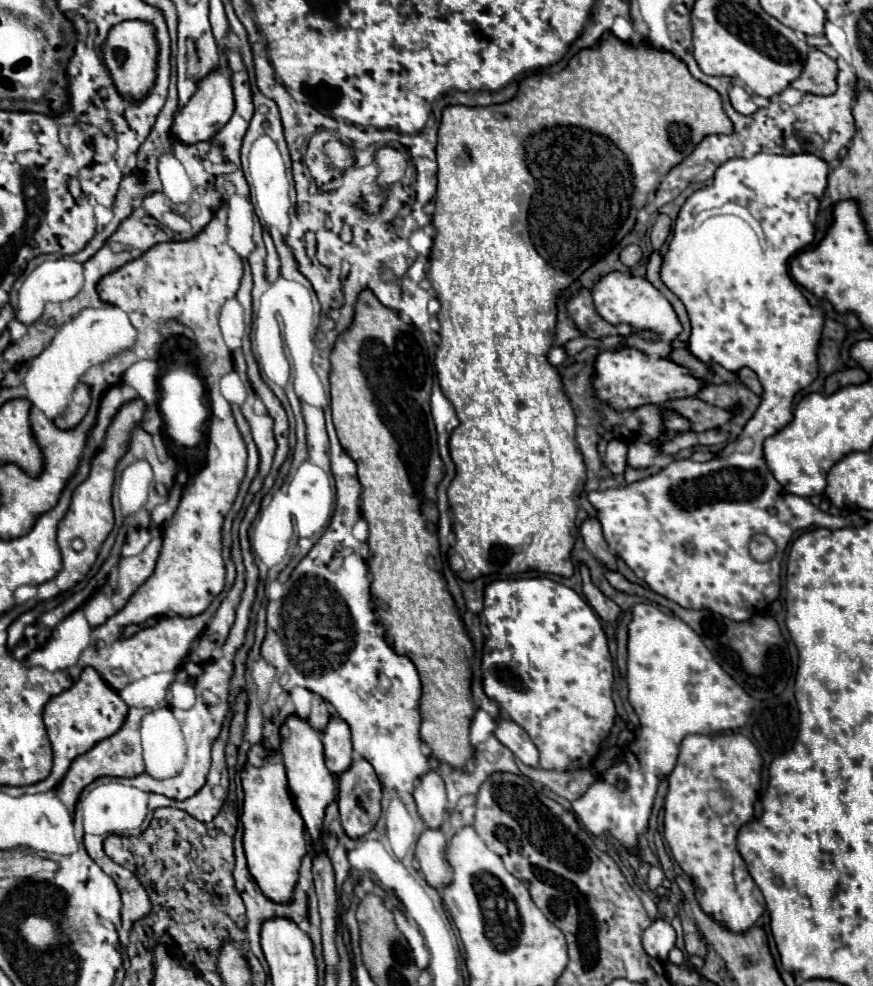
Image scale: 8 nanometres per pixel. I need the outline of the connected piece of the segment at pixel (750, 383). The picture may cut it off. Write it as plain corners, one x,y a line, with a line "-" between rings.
742,368
742,370
738,372
738,378
740,378
740,382
746,384
756,396
760,396
760,380
758,380
758,376
756,376
754,370
750,370
750,368

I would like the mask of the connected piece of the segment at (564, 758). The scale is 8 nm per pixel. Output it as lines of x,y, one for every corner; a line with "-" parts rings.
524,578
524,580
498,580
486,586
484,590
484,618
486,618
486,626
490,630
490,634
486,636
486,646
484,646
484,658
482,658
482,674
484,674
484,692
488,698
496,700
500,710
514,720
520,728
526,730
526,734
530,736
530,740
536,744
538,752
540,752
540,766
546,770
570,770
570,768
588,768
592,764
594,754
600,752
600,742
606,740
606,736
610,734
610,728
614,724
614,716
616,716
616,708
614,708
614,700
612,699
612,686
614,683
612,658
608,652
608,644
606,644
606,634
594,614
594,610
588,606
588,602
576,594
574,590
570,590
564,584
558,584
554,580
548,578

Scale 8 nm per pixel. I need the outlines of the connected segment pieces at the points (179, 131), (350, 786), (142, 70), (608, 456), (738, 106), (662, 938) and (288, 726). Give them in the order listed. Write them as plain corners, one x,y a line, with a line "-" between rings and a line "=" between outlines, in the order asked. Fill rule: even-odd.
216,68
212,74
208,74
204,80
198,82
196,94
176,114
176,118
172,122
172,128
170,128
170,134
172,134
174,140
178,140
186,146
202,142
202,140
210,140
230,120
232,112
234,112
234,94
232,94
230,76
226,74
224,68
=
358,758
352,762
352,766
338,776
338,788
340,788
340,798
338,798
338,808
340,808
340,822
344,832
356,840
362,838
366,832
370,832
378,818
380,818
380,798
382,798
382,786
372,770
372,766
=
130,20
114,26
108,34
108,42
102,54
104,54
104,64
108,66
120,94
128,96
130,100
140,100
150,92
156,78
156,56
158,56
154,28
150,24
140,20
-
116,52
122,52
124,56
118,58
=
610,440
604,454
604,464
610,468
612,474
622,474
626,468
626,452
628,444
622,440
=
732,86
730,88
730,102
732,102
734,110
744,114
744,116
750,116
750,114
754,114
758,110
758,106
752,100
752,96
740,86
=
654,920
642,934
642,944
648,956
658,958
662,962
668,960
668,952
674,948
676,932
666,920
=
290,716
282,730
282,760
286,766
286,774
288,774
288,784
290,784
290,792
292,798
298,806
298,812
306,824
306,830
310,834
310,838
318,840
320,838
320,830
322,830
322,822
324,822
324,812
326,806
334,802
336,798
336,782
332,772
324,766
324,748
322,748
322,738
318,732
312,730
312,726
304,720
300,720
298,716

